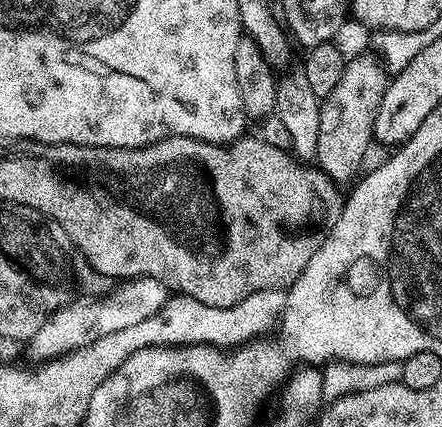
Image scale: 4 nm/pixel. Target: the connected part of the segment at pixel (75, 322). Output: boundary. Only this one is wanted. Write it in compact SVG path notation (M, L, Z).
M133 277L122 282L120 289L115 289L104 301L72 300L70 305L55 312L44 323L41 331L31 337L29 348L35 359L63 357L67 353L77 351L81 347L89 347L101 335L109 335L113 331L125 331L125 327L134 327L141 319L149 319L165 307L169 298L167 284L152 277Z

